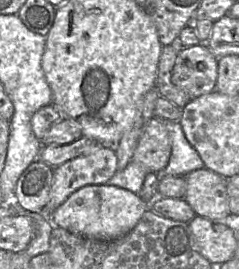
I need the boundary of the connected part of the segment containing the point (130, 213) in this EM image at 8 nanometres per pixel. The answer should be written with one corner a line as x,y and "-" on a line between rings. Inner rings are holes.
88,185
71,194
50,215
54,226
99,241
114,241
128,234
139,222
148,204
139,195
111,185

